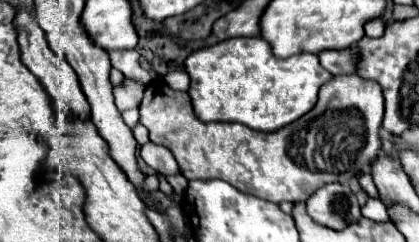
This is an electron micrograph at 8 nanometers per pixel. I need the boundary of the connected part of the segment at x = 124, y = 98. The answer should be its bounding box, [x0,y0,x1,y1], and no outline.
[114,78,144,112]

